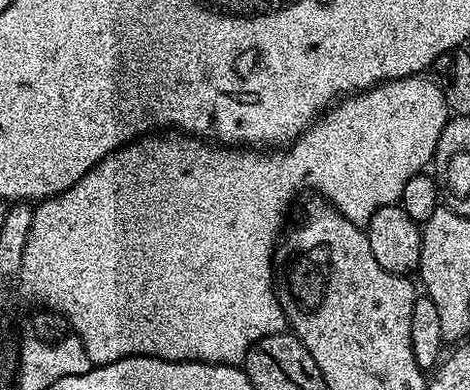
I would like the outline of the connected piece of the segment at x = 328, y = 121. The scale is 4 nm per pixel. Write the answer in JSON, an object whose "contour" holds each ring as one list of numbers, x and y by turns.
{"contour":[[419,74,416,76,405,76,399,80,387,80,374,88,367,88,365,92,351,94,339,99,333,107,323,111,305,132,301,132,289,147,285,150,267,151,270,152,267,156,261,156,260,153,254,152,258,150,235,150,230,146,215,146,213,143,189,134,147,134,139,139,130,141,130,143,125,144,123,148,118,148,115,152,107,154,99,164,94,165,92,170,88,170,84,174,84,178,80,178,80,182,76,182,72,187,68,190,64,190,58,196,49,196,34,208,32,226,28,230,28,242,24,246,22,269,18,271,17,275,17,279,20,281,20,288,22,284,23,290,38,303,38,306,51,312,57,312,58,315,66,319,69,331,80,338,80,342,88,354,91,365,111,364,112,362,123,360,129,356,155,356,161,360,199,360,205,364,241,365,243,361,245,361,246,355,249,354,250,347,253,346,257,340,264,338,268,334,276,334,277,332,283,331,283,329,287,327,286,316,282,313,282,307,278,301,278,293,276,291,274,250,280,237,283,235,284,227,282,228,282,223,286,220,286,211,289,210,290,203,292,203,301,192,314,192,310,194,317,194,321,199,325,200,327,204,331,204,336,211,340,214,344,214,344,218,348,218,348,222,364,226,372,218,372,214,376,214,376,210,380,210,380,206,398,204,404,194,404,186,408,183,408,178,412,178,417,172,423,171,423,169,433,161,436,142,440,142,440,134,444,130,448,119,448,109,442,89,438,87,433,79,427,78,427,80,425,80,426,78,425,75]]}

